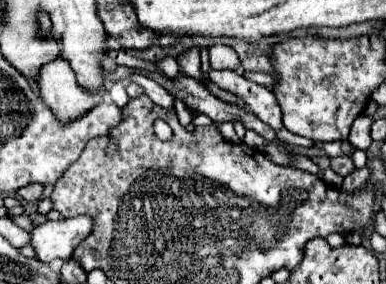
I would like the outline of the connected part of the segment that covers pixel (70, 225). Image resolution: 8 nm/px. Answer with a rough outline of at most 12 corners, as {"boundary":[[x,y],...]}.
{"boundary":[[89,217],[35,225],[39,261],[69,259],[91,233]]}

